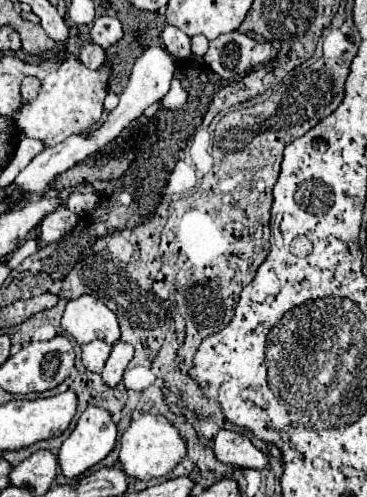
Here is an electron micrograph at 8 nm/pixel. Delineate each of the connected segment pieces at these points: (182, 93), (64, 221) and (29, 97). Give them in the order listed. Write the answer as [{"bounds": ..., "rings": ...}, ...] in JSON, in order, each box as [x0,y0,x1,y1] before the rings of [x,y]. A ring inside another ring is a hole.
[{"bounds":[161,79,187,111],"rings":[[[173,79],[169,93],[161,99],[161,109],[165,111],[179,111],[187,103],[187,91],[181,87],[179,79]]]},{"bounds":[39,205,79,247],"rings":[[[59,205],[51,215],[47,215],[43,219],[43,231],[39,237],[39,247],[61,239],[65,233],[69,233],[75,225],[77,225],[79,217],[75,213],[71,213],[67,207]]]},{"bounds":[21,77,39,103],"rings":[[[27,77],[27,79],[23,81],[23,85],[21,85],[21,87],[25,89],[23,103],[29,103],[29,101],[33,101],[33,99],[37,97],[37,93],[39,93],[39,81],[37,81],[35,77]]]}]

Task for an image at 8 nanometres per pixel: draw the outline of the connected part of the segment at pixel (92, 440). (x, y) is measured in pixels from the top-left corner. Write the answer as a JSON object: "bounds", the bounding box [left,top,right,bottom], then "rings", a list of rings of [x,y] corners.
{"bounds":[57,407,117,479],"rings":[[[87,407],[81,413],[75,429],[65,439],[65,443],[61,445],[61,449],[57,453],[57,465],[61,469],[61,475],[65,475],[69,479],[77,477],[77,475],[85,473],[89,467],[93,467],[95,463],[99,463],[101,459],[105,459],[115,445],[115,437],[117,437],[117,429],[115,429],[115,423],[111,421],[109,411],[105,411],[101,407]]]}

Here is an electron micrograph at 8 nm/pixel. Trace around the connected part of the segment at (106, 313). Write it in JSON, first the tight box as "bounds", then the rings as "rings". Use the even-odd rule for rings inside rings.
{"bounds":[61,295,119,345],"rings":[[[83,295],[67,303],[61,317],[61,327],[79,343],[91,343],[95,339],[113,345],[119,341],[119,323],[115,313],[97,297]]]}

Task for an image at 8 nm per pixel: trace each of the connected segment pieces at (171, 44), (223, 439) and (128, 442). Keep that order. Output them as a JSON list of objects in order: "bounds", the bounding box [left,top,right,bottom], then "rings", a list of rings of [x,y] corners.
[{"bounds":[163,25,191,59],"rings":[[[167,25],[163,31],[163,43],[167,47],[167,51],[179,59],[185,59],[191,55],[191,45],[189,45],[189,37],[179,31],[177,27]]]},{"bounds":[213,429,269,469],"rings":[[[221,429],[213,441],[215,457],[233,467],[247,469],[263,469],[269,463],[269,457],[259,451],[245,435],[239,435],[231,429]]]},{"bounds":[119,415,187,481],"rings":[[[141,415],[139,419],[131,421],[131,425],[125,429],[121,437],[121,449],[119,449],[119,469],[125,471],[129,479],[149,481],[153,477],[167,475],[187,453],[185,441],[179,437],[179,431],[163,417],[163,415]]]}]

